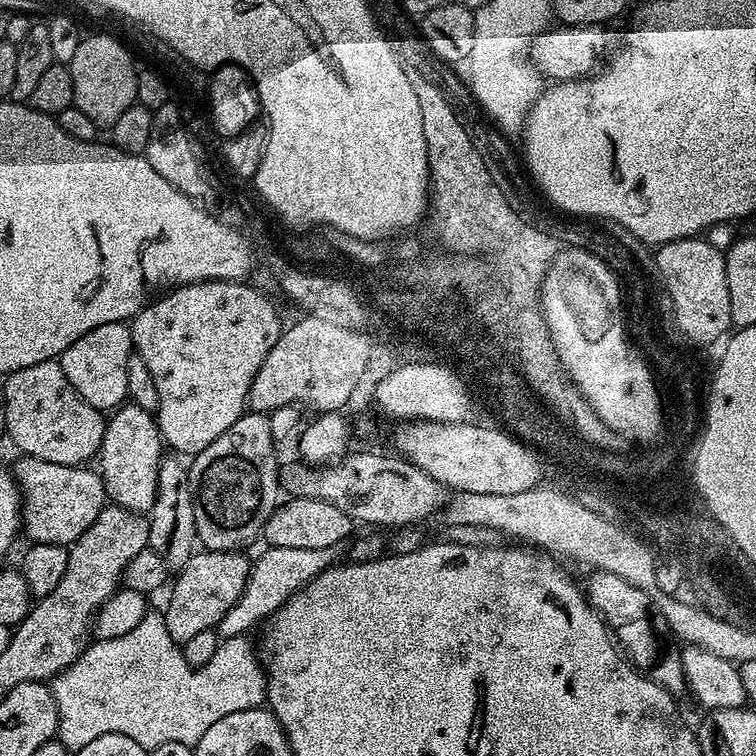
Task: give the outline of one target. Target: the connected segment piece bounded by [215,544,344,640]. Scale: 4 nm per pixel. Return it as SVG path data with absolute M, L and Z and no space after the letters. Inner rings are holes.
M339 544L321 549L295 549L294 547L267 547L258 560L254 560L249 569L246 588L238 602L226 612L216 624L216 634L220 640L243 636L248 629L271 617L277 609L289 600L296 591L300 591L325 568L332 567L341 559L343 547Z

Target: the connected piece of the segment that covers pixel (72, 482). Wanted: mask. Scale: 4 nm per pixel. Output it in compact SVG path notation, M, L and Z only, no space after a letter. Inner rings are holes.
M24 454L19 457L21 460L17 462L16 468L14 464L14 475L16 477L16 482L20 490L20 495L22 497L22 532L23 535L28 535L29 541L38 544L63 544L65 546L71 546L76 539L86 530L90 530L90 526L94 522L94 518L98 518L98 514L106 507L106 495L105 488L103 484L103 478L99 471L93 470L91 472L91 467L88 466L77 466L74 464L59 464L58 462L42 462L38 458L34 458L30 454Z

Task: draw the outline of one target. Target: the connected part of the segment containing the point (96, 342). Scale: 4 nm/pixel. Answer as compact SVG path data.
M106 322L106 326L94 326L78 342L74 342L58 358L62 374L70 378L70 386L90 406L101 410L115 410L129 399L127 388L127 363L134 355L132 329L127 323Z

